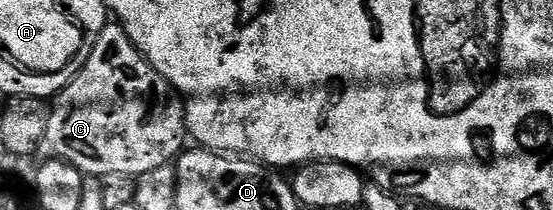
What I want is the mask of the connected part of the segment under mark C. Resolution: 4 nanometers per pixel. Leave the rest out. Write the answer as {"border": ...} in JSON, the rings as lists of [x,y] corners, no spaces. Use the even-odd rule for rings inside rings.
{"border":[[[107,21],[106,27],[100,31],[93,39],[94,47],[85,55],[86,63],[81,63],[78,74],[73,80],[67,84],[64,89],[57,94],[50,106],[50,119],[48,120],[48,132],[44,136],[44,140],[38,145],[38,154],[46,160],[57,160],[59,162],[67,162],[76,167],[84,176],[95,174],[95,179],[100,180],[108,172],[120,172],[121,174],[129,174],[137,176],[144,172],[152,172],[152,168],[160,168],[161,166],[169,166],[182,153],[188,142],[188,131],[186,128],[186,112],[184,102],[181,97],[174,91],[168,82],[164,80],[164,76],[160,76],[150,67],[150,61],[147,60],[134,41],[128,36],[125,26],[117,21]]]}

